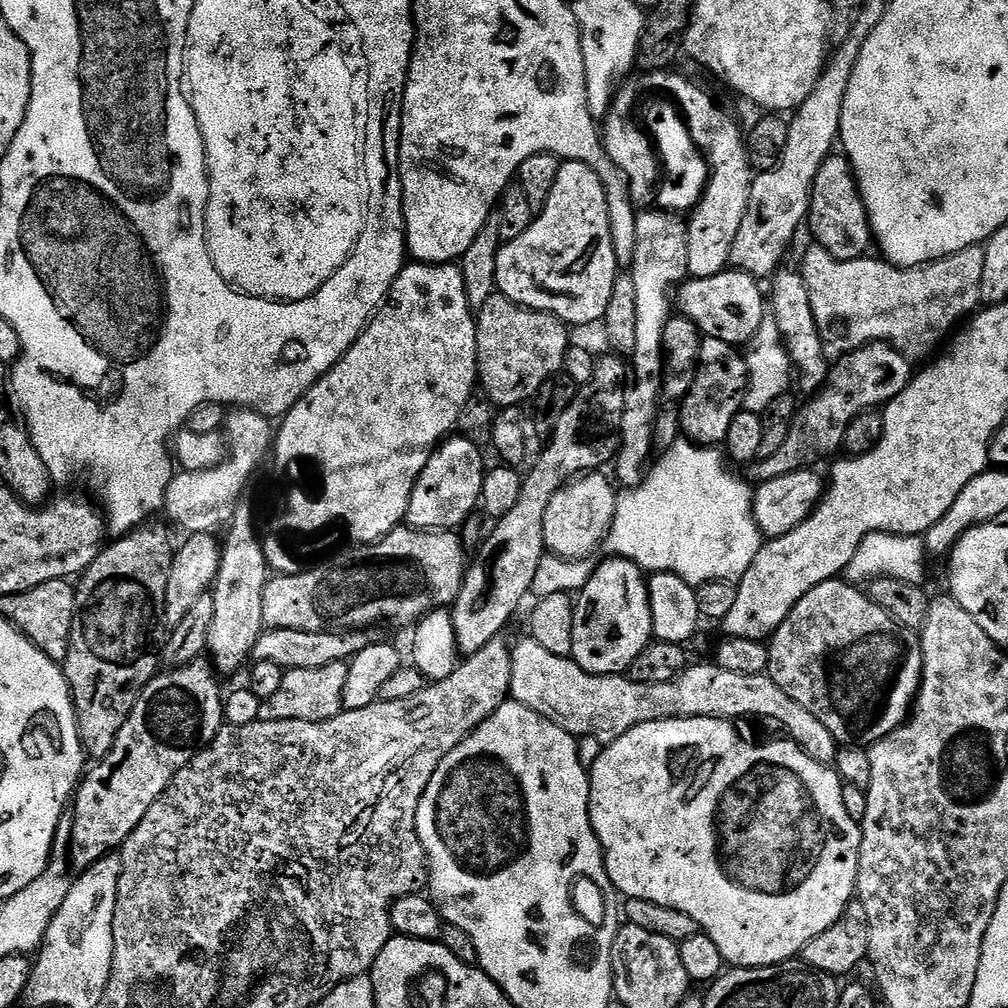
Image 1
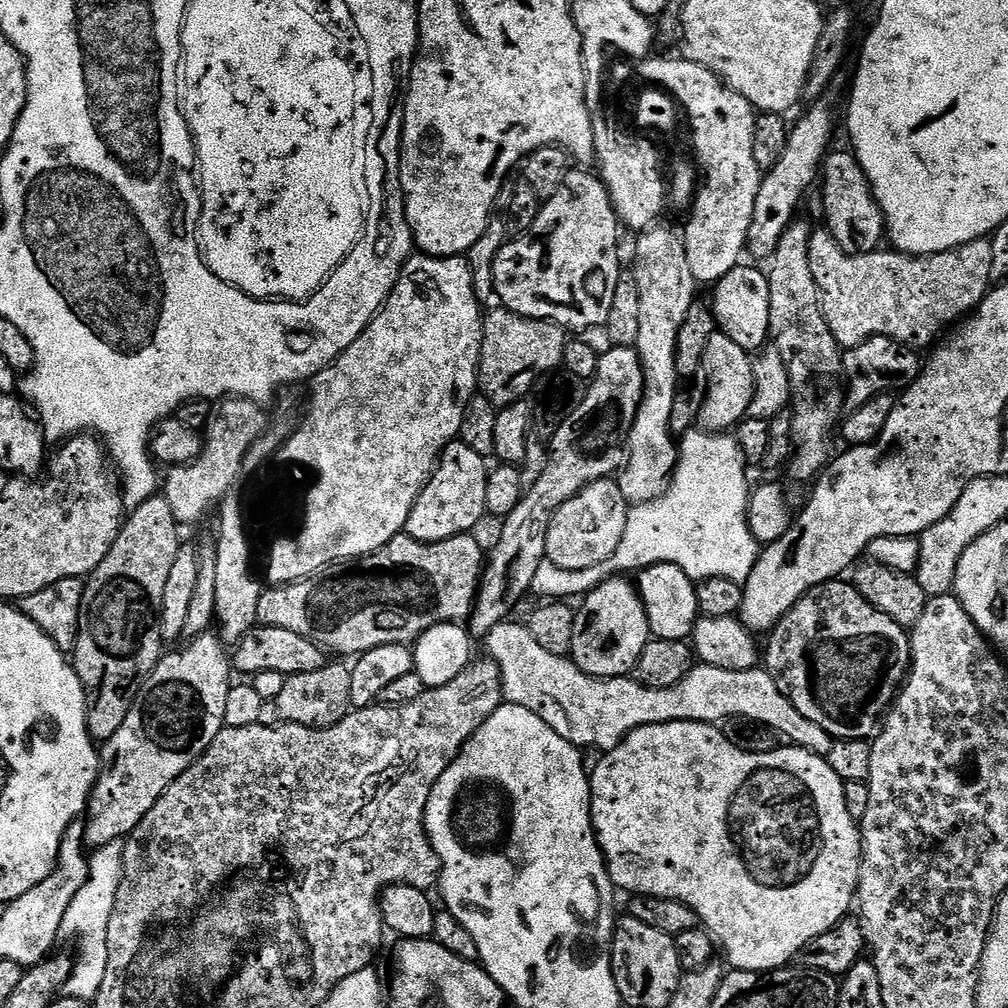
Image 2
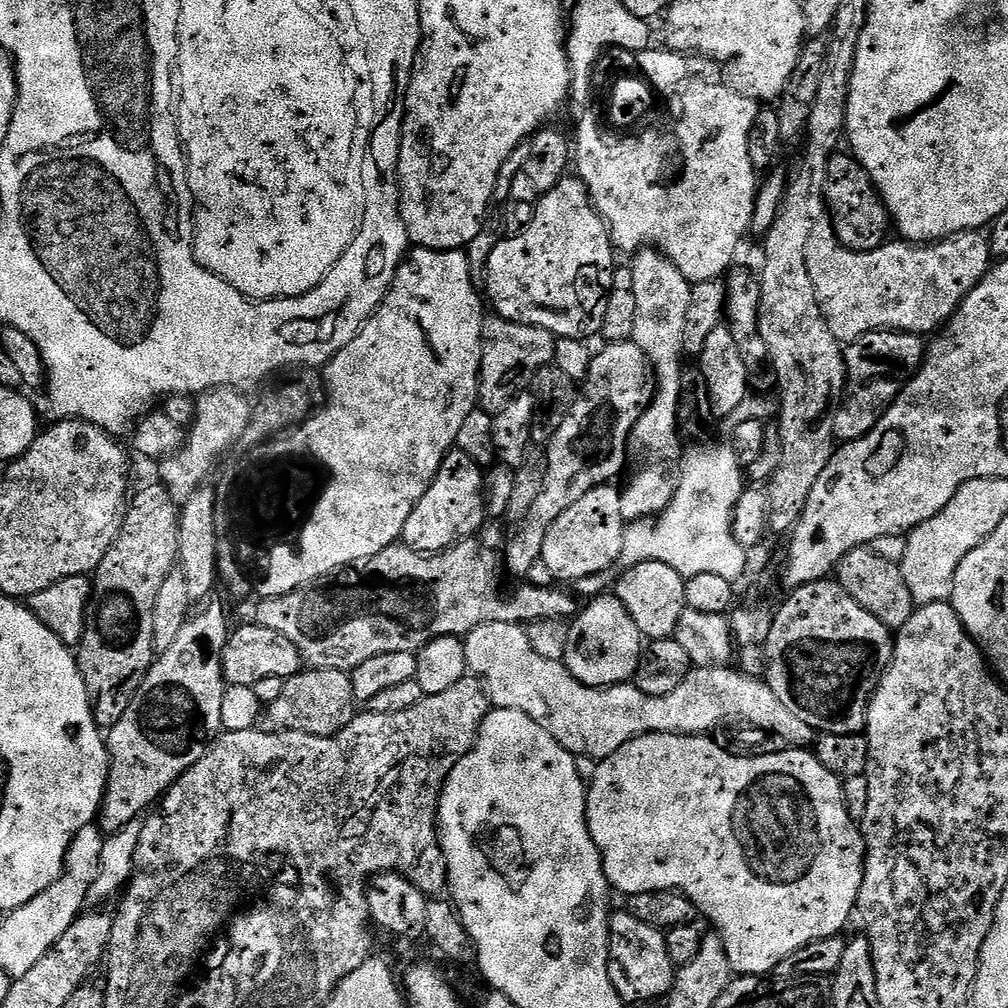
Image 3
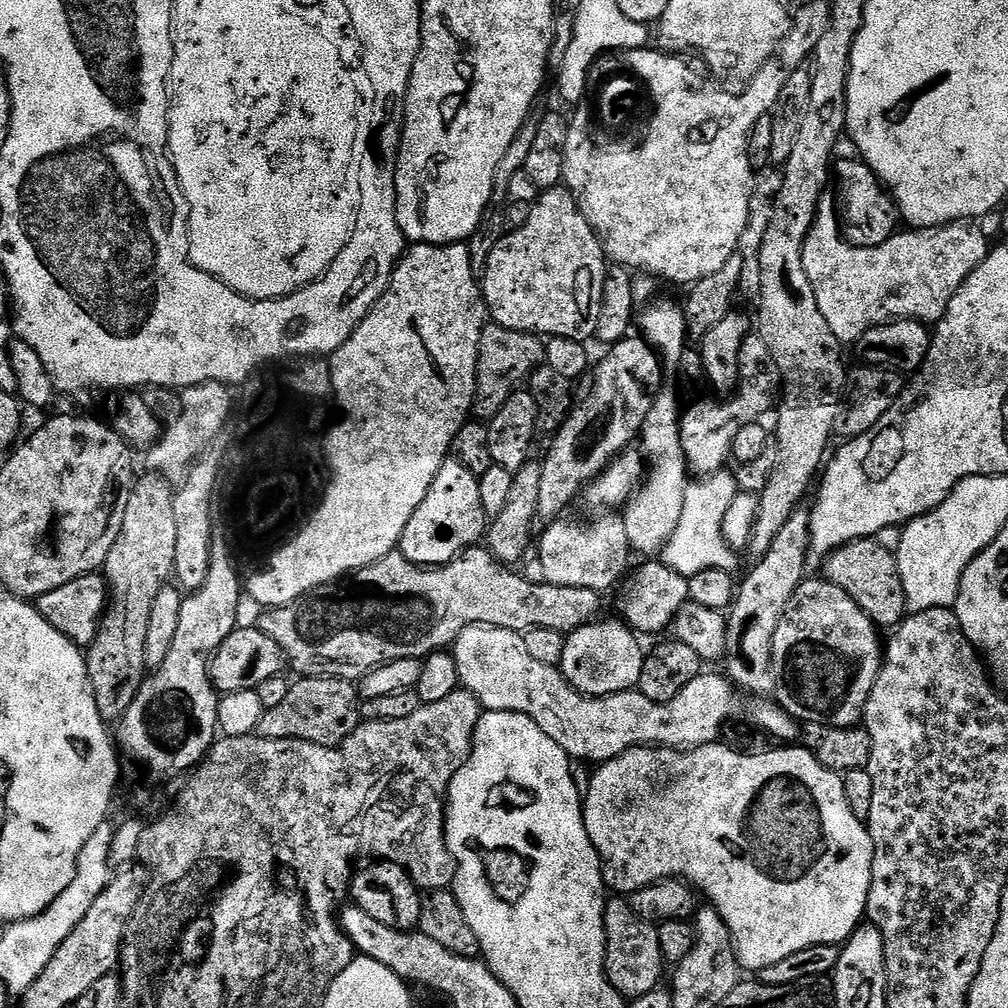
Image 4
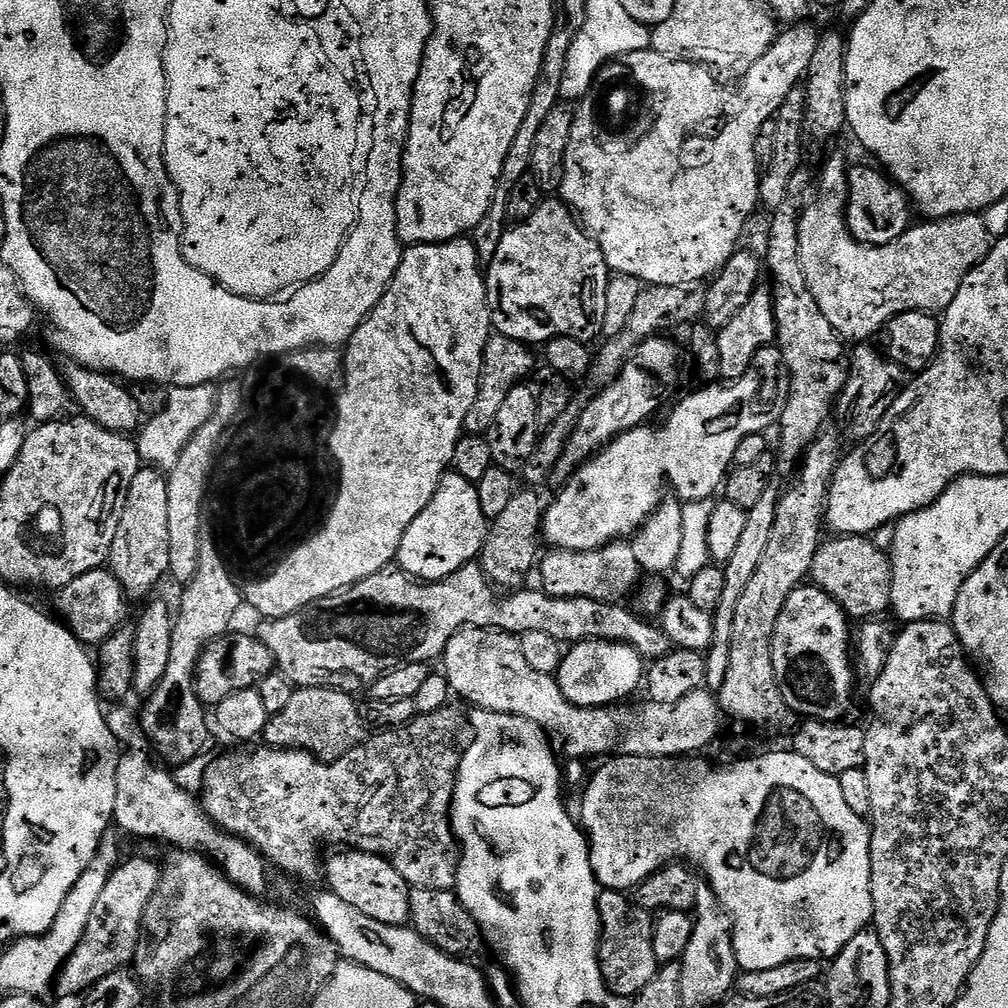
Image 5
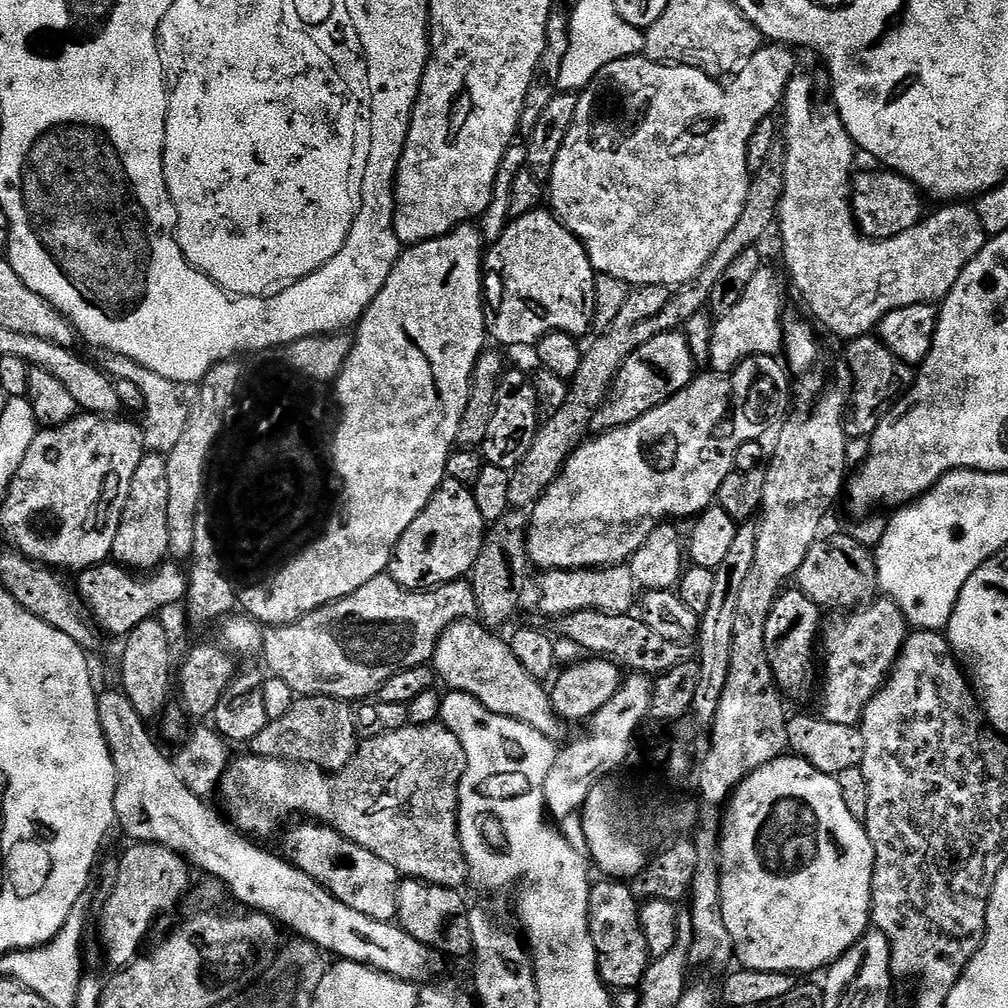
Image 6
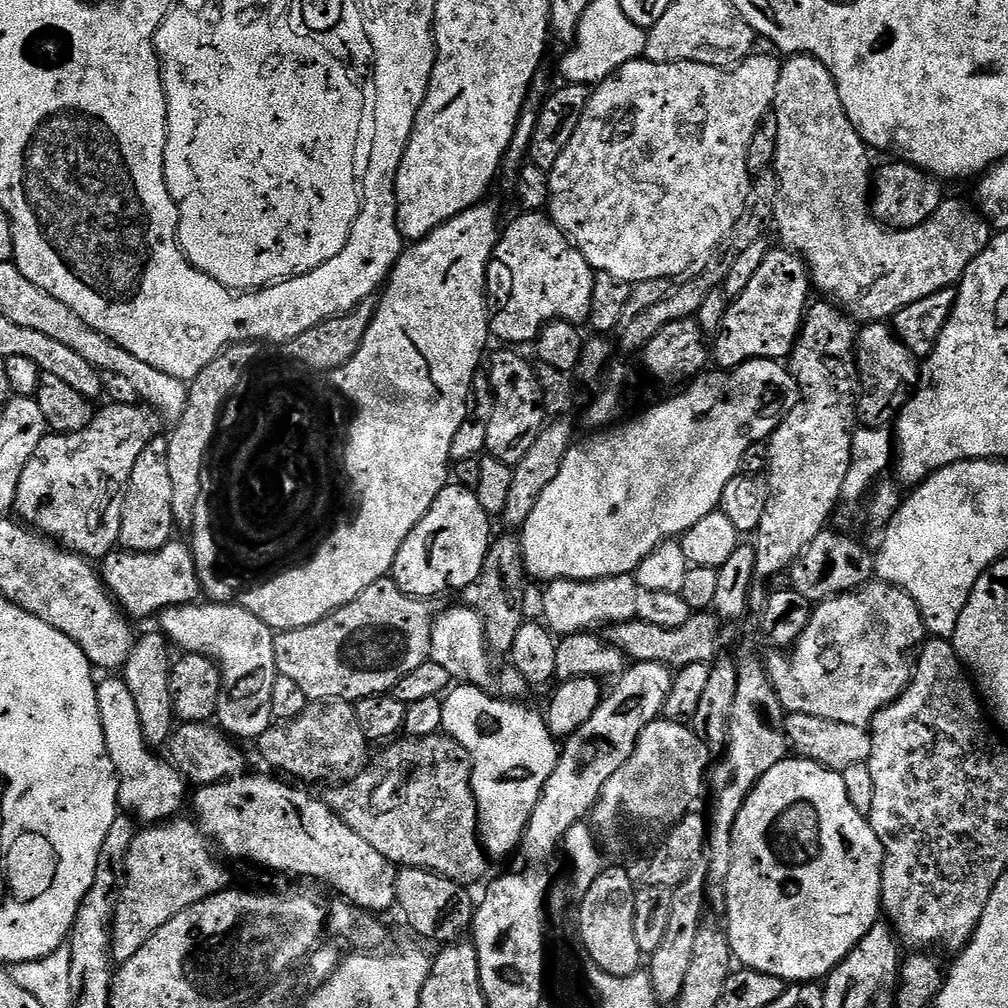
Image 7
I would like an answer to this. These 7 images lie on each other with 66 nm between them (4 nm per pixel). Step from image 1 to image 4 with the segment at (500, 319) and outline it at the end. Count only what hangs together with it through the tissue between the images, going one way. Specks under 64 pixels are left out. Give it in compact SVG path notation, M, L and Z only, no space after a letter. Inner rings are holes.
M495 322L485 323L476 367L474 416L477 421L490 421L502 410L504 403L523 385L520 383L523 380L525 383L545 363L545 347L545 341L531 332L515 332Z

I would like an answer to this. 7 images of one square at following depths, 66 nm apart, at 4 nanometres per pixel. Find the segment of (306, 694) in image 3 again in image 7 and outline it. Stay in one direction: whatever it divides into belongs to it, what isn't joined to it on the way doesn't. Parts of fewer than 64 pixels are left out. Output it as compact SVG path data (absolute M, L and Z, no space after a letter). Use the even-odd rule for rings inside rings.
M343 700L309 703L298 718L285 724L273 723L254 740L254 746L273 773L293 776L288 778L305 785L339 786L356 777L370 760L370 741L358 730L355 707Z

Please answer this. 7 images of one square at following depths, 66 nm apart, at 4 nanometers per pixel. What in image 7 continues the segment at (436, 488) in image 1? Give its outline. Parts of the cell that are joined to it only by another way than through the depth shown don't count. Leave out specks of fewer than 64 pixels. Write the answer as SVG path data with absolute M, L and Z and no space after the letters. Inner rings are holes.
M455 482L445 485L422 522L402 542L392 563L390 579L408 596L417 598L437 598L447 592L471 589L482 574L488 547L494 539L492 524L473 489Z

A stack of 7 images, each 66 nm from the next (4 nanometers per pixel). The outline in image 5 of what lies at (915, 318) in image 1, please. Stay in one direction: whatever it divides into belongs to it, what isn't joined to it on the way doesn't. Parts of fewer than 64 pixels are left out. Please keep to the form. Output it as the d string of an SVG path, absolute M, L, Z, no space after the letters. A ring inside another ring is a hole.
M832 156L820 172L820 185L816 197L809 202L798 216L798 258L802 264L802 274L806 276L806 286L818 302L818 310L826 314L826 322L848 342L868 342L879 333L880 327L890 318L903 312L931 312L942 314L954 302L958 286L986 258L994 243L984 225L983 215L947 216L941 220L929 219L928 224L917 223L909 227L894 242L886 246L866 246L859 244L848 235L848 169L840 156Z

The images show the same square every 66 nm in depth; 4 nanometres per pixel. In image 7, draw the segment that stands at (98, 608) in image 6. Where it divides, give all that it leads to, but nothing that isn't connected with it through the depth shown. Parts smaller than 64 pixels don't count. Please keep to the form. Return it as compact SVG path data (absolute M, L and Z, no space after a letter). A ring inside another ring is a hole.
M169 542L157 552L113 550L103 557L98 568L99 576L126 617L133 621L144 620L168 608L195 605L201 599L202 589L191 547L187 543L176 543Z

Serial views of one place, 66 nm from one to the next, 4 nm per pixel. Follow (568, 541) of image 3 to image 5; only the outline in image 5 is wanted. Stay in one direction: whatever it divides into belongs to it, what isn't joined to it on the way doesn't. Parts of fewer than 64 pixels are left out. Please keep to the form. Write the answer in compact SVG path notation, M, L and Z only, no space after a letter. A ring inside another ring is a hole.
M628 542L608 544L589 552L567 552L565 548L548 550L543 553L538 567L542 574L542 591L546 594L558 598L594 598L607 604L623 601L623 596L631 597L642 576Z

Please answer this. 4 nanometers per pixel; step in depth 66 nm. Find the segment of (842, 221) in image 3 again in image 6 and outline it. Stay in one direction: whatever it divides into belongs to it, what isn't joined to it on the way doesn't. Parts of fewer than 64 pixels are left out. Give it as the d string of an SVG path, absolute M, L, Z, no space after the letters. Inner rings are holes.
M891 170L879 171L857 171L853 175L850 185L852 197L850 215L856 221L861 236L867 236L870 240L889 240L898 234L906 234L906 230L910 230L925 219L925 197L913 180L907 180L902 174Z

